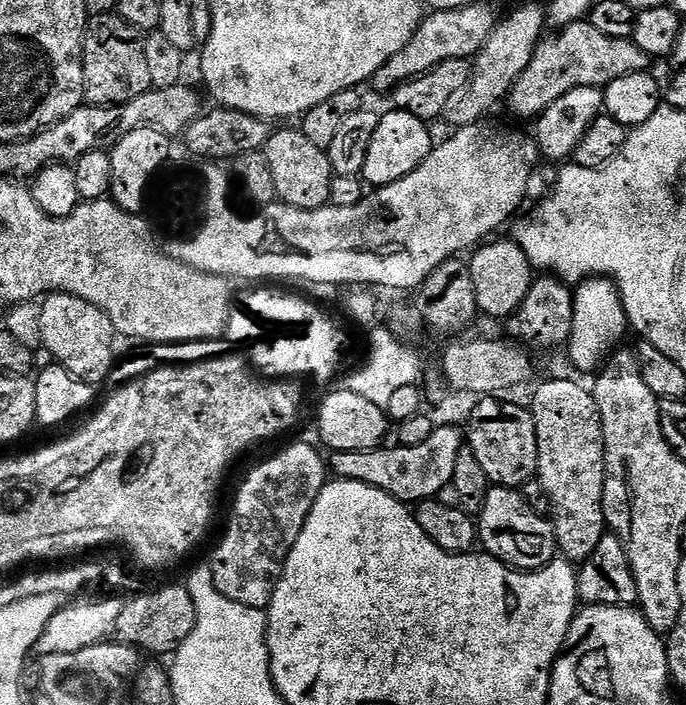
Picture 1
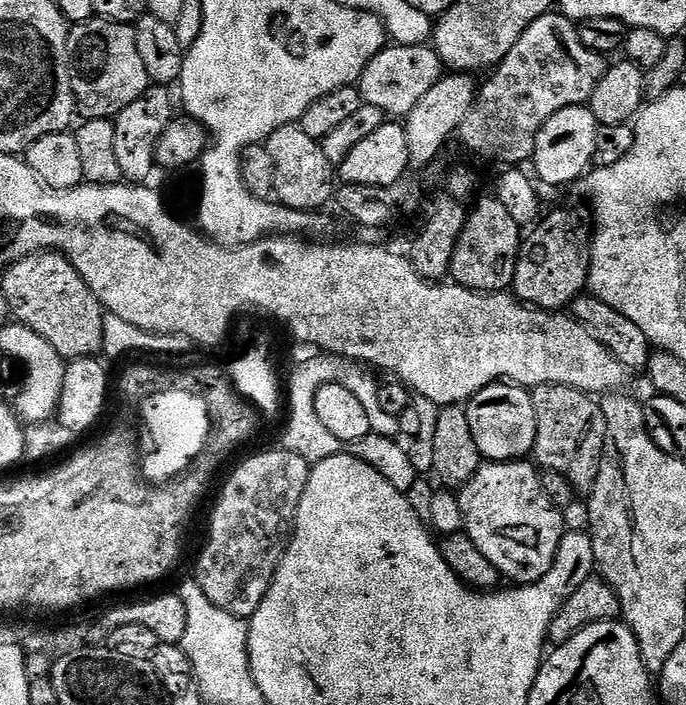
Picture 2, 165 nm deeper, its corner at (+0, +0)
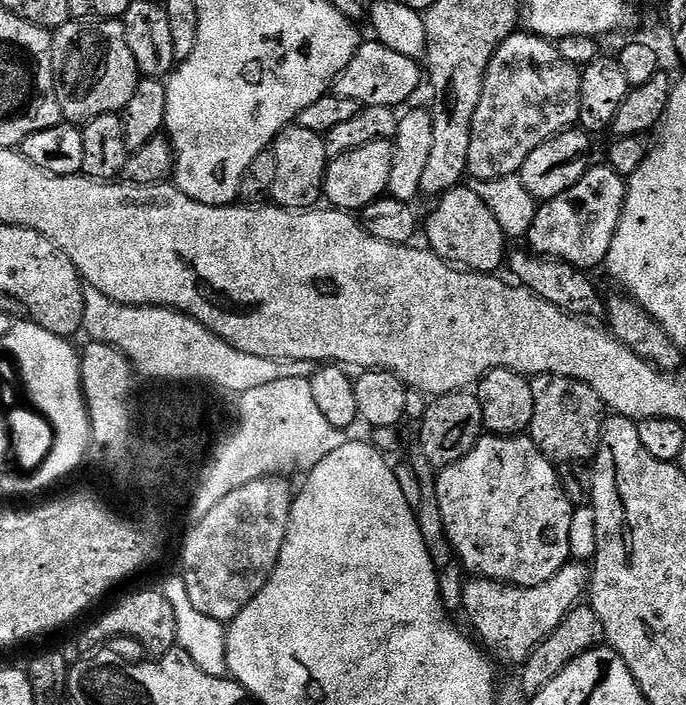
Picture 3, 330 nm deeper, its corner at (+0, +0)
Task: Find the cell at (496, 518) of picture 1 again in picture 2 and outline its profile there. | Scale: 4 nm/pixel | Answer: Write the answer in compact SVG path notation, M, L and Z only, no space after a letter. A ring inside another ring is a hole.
M512 460L508 464L481 463L480 468L459 489L464 519L463 531L500 571L501 577L517 585L534 584L548 572L566 531L561 509L552 505L540 485L540 472L531 463Z

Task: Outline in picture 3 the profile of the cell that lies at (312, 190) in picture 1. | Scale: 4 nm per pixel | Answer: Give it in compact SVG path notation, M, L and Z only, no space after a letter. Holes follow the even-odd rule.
M299 122L289 124L276 136L270 150L274 154L274 163L278 165L274 169L274 186L272 187L271 199L279 207L293 210L307 210L317 207L324 195L324 179L326 178L326 170L330 159L326 154L323 135L314 130L306 130Z

